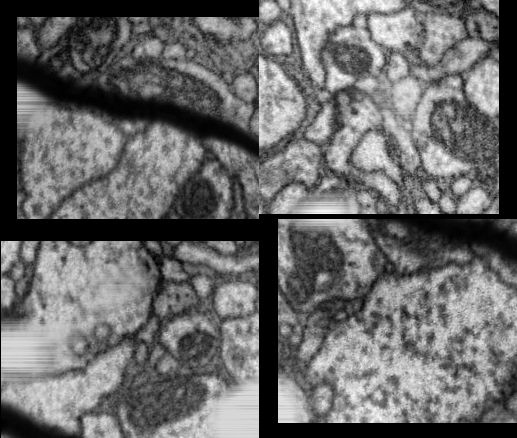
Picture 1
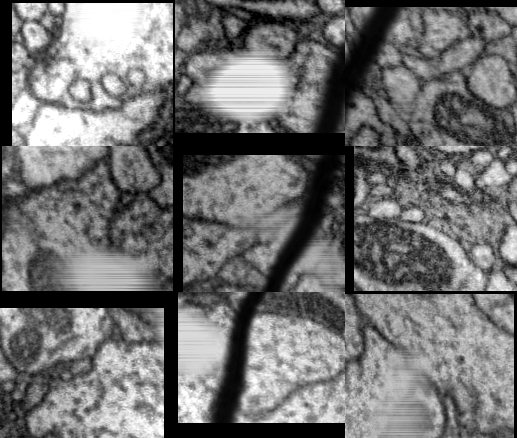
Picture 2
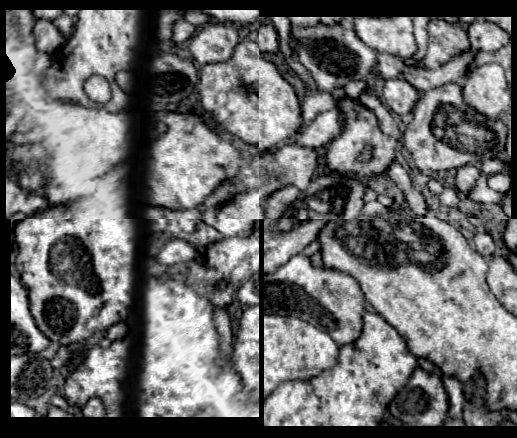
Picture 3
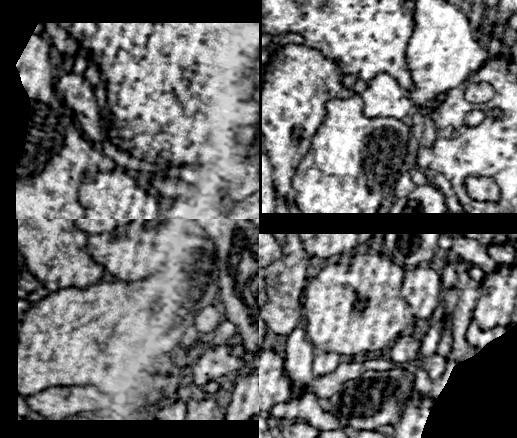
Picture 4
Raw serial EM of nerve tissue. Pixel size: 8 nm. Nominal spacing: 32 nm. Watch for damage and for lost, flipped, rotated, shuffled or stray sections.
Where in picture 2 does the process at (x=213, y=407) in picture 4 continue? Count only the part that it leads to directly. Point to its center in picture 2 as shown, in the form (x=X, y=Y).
(x=483, y=158)

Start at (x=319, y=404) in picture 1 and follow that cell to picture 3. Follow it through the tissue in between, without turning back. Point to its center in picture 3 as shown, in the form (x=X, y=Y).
(x=93, y=412)

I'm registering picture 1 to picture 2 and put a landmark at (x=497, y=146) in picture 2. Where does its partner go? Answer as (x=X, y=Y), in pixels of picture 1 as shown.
(x=478, y=170)

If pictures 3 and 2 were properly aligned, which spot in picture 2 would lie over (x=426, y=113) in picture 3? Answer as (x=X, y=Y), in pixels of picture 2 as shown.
(x=430, y=103)

